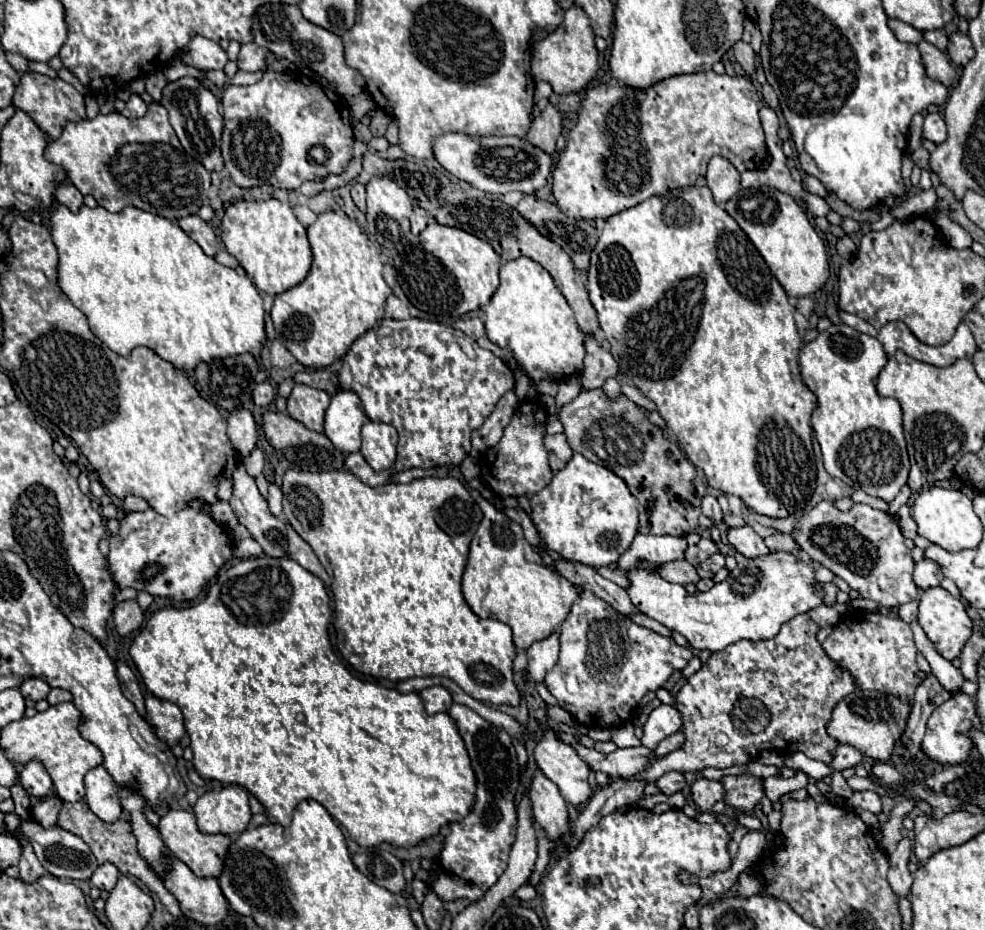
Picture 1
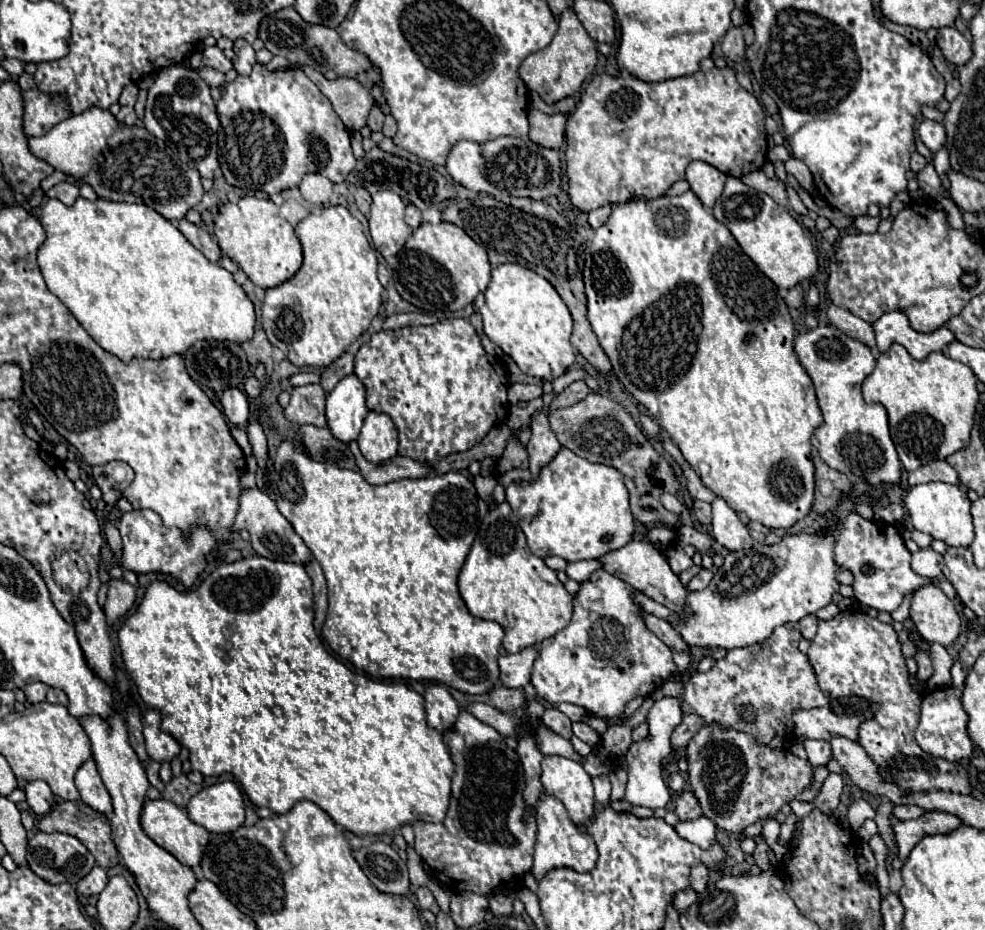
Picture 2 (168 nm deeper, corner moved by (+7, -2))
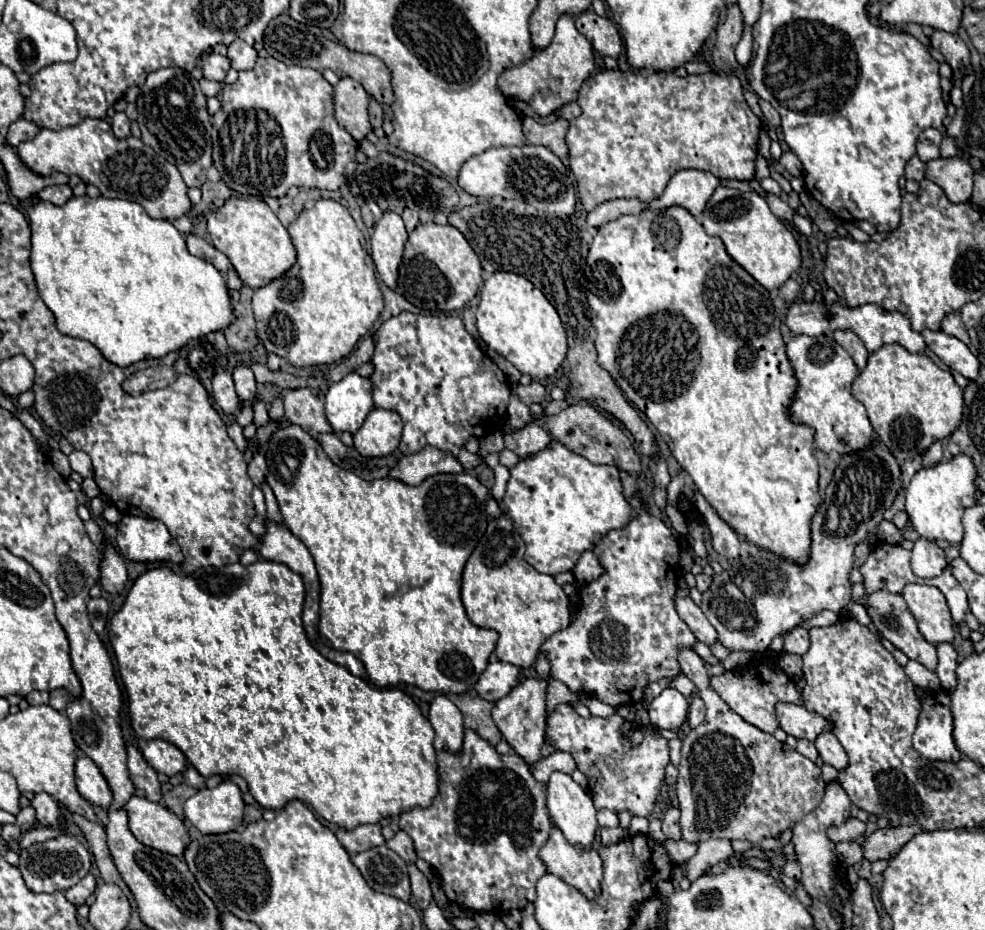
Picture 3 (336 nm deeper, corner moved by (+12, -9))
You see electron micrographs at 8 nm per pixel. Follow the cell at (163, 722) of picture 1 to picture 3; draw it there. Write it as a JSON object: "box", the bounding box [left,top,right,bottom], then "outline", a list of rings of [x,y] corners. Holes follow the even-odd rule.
{"box":[138,740,186,776],"outline":[[[138,740],[146,762],[166,776],[174,776],[186,768],[186,756],[182,750],[166,740]]]}

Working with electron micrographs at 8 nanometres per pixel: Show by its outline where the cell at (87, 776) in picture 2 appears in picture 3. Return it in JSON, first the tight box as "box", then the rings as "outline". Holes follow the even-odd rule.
{"box":[76,756,112,808],"outline":[[[80,756],[76,760],[76,786],[84,800],[108,808],[112,802],[112,790],[96,766],[96,762],[88,756]]]}

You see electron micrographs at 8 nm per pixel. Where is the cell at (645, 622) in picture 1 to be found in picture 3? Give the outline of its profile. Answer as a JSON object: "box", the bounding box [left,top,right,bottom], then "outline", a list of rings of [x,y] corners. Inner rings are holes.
{"box":[670,674,696,696],"outline":[[[678,674],[678,678],[676,678],[670,686],[676,688],[676,690],[680,690],[684,696],[694,696],[694,692],[696,692],[694,684],[692,684],[684,674]]]}

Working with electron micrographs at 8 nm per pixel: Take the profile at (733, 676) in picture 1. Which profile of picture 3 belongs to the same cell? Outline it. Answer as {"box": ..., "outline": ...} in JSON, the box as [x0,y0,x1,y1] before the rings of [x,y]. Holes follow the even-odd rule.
{"box":[710,660,802,734],"outline":[[[766,660],[760,666],[746,668],[746,670],[732,670],[732,672],[726,672],[722,676],[712,676],[712,680],[710,680],[712,688],[716,692],[720,692],[724,702],[734,712],[738,712],[740,716],[744,716],[744,720],[748,720],[750,724],[758,726],[760,730],[764,730],[768,734],[774,734],[774,730],[778,728],[776,714],[774,714],[776,702],[802,704],[802,698],[796,690],[796,684],[782,670],[774,670],[772,664],[774,664],[774,660]]]}

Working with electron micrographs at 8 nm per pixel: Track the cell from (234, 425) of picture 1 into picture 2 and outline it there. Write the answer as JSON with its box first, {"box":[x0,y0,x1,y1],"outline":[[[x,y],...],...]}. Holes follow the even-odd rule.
{"box":[221,389,249,427],"outline":[[[225,389],[225,393],[221,393],[221,405],[229,425],[245,427],[249,423],[249,403],[239,389]]]}

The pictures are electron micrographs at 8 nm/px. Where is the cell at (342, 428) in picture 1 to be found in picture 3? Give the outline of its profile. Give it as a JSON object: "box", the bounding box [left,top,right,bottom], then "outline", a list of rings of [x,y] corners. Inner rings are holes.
{"box":[326,372,372,434],"outline":[[[350,372],[326,392],[326,418],[336,434],[354,434],[372,408],[372,382],[358,372]]]}

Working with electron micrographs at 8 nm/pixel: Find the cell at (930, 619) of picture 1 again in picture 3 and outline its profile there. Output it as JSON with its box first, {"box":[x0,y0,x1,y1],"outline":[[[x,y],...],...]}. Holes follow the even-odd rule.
{"box":[902,584,954,642],"outline":[[[906,584],[902,596],[906,598],[906,604],[928,642],[952,642],[954,622],[946,598],[938,588],[926,584]]]}

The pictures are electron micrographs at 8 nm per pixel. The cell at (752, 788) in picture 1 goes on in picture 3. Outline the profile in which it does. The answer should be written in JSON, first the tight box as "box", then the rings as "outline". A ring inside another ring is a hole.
{"box":[676,648,826,844],"outline":[[[684,648],[684,652],[680,652],[680,666],[682,674],[686,674],[694,682],[694,686],[698,688],[698,696],[706,704],[706,720],[684,736],[682,760],[678,764],[680,776],[676,784],[676,794],[680,802],[678,808],[682,812],[682,840],[702,842],[708,838],[726,838],[758,844],[764,838],[780,836],[784,830],[800,822],[808,812],[818,808],[826,788],[820,768],[798,750],[790,748],[784,742],[778,742],[772,734],[762,732],[760,728],[748,724],[740,714],[730,710],[730,706],[710,688],[706,662],[694,650],[688,652],[688,648]]]}

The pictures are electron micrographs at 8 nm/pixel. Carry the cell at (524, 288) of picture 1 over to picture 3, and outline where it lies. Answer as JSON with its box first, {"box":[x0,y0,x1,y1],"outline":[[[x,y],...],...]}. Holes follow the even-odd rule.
{"box":[476,272,568,380],"outline":[[[494,272],[480,290],[476,320],[482,340],[510,360],[522,374],[528,374],[534,380],[544,380],[556,374],[564,362],[568,344],[560,316],[548,298],[524,276],[512,272]]]}

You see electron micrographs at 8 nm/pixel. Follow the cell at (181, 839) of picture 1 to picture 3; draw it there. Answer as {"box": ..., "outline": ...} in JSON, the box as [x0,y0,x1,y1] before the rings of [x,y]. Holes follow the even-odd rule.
{"box":[126,794,188,856],"outline":[[[134,794],[126,804],[128,828],[146,846],[174,856],[182,856],[188,846],[188,832],[184,822],[158,802]]]}

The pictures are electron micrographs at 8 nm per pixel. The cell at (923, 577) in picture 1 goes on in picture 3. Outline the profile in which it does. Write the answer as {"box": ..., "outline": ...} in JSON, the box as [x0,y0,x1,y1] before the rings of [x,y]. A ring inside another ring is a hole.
{"box":[912,538,948,578],"outline":[[[918,538],[912,548],[912,570],[920,578],[934,578],[940,576],[942,570],[948,566],[944,550],[926,538]]]}

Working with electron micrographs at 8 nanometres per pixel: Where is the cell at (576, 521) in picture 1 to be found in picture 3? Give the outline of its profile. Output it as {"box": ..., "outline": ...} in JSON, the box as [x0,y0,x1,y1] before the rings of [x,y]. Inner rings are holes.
{"box":[500,440,630,576],"outline":[[[552,440],[544,450],[522,458],[514,468],[510,468],[510,480],[506,484],[506,494],[500,500],[500,508],[514,522],[514,528],[526,542],[526,562],[538,572],[552,576],[570,572],[582,552],[592,550],[606,532],[612,528],[622,528],[630,520],[630,504],[622,494],[618,468],[592,464],[584,456],[568,450],[558,440]]]}

